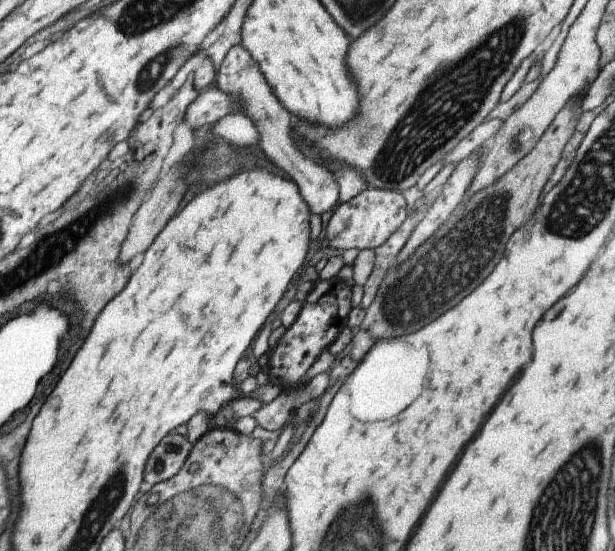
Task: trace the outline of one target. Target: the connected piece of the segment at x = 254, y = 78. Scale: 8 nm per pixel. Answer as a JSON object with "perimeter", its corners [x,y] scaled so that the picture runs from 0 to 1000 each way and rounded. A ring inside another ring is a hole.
{"perimeter":[[[392,80],[380,83],[351,127],[348,152],[354,163],[379,174],[389,185],[393,196],[387,203],[410,216],[410,223],[423,238],[423,267],[429,267],[433,285],[446,299],[452,299],[459,310],[465,310],[472,325],[478,325],[478,332],[485,332],[488,354],[498,361],[498,372],[504,376],[504,383],[520,387],[527,396],[535,392],[537,383],[541,383],[553,368],[548,328],[540,325],[540,318],[527,303],[494,285],[478,267],[472,249],[472,205],[446,176],[439,152],[433,147],[420,114],[410,107],[407,94],[400,93]]]}

